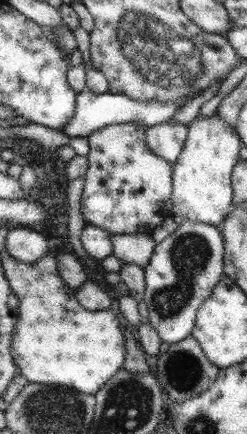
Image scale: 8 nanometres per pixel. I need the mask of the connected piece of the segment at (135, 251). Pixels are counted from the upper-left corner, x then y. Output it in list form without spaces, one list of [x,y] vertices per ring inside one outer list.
[[[112,233],[111,242],[111,255],[119,259],[122,264],[134,264],[141,268],[148,265],[153,249],[155,249],[155,243],[151,236],[142,234]]]

